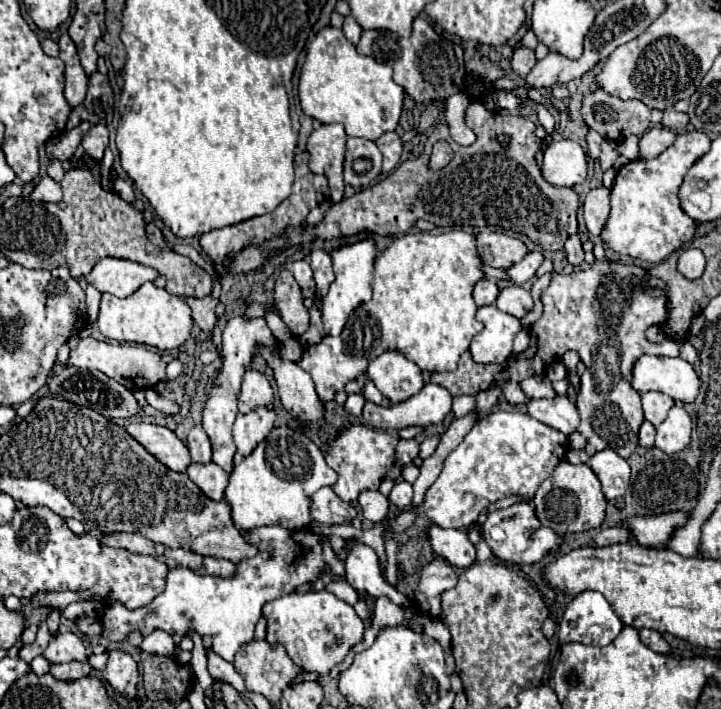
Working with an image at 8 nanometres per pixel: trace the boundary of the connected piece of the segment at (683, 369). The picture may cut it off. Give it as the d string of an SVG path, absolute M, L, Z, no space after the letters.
M642 355L634 361L632 387L638 393L660 391L672 397L676 403L694 403L700 391L700 379L690 363L676 357Z

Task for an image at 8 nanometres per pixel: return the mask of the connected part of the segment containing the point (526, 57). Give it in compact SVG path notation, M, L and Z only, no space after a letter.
M520 45L520 47L514 49L514 55L512 55L512 69L514 69L518 75L526 77L526 75L532 71L534 65L536 65L534 49L524 47L524 45Z

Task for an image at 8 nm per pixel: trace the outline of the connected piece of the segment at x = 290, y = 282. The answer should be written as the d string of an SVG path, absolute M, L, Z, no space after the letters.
M282 269L282 273L276 279L274 287L274 305L278 309L280 319L286 323L292 335L304 335L308 331L310 313L304 307L304 297L294 281L292 273L288 269Z

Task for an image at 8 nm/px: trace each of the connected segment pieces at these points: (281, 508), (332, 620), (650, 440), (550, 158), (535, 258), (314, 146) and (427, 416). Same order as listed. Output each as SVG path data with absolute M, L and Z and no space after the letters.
M276 427L248 457L242 459L240 465L234 467L224 491L224 501L230 505L234 525L242 531L264 525L298 529L308 527L312 521L310 493L334 483L336 473L326 465L324 453L318 445L300 431Z
M328 591L304 595L290 593L270 601L266 603L264 617L268 619L266 639L270 643L282 643L290 659L300 669L316 671L320 675L326 675L336 663L340 663L364 635L364 621L356 615L356 611Z
M644 421L642 427L640 427L640 445L646 447L646 449L648 449L648 447L654 447L654 437L656 437L654 425L648 423L648 421Z
M570 139L552 141L546 147L542 175L556 187L574 187L586 179L586 155L582 147Z
M534 251L534 253L528 253L518 265L512 265L510 269L506 269L506 273L510 275L510 281L512 281L512 283L524 285L526 281L530 281L530 279L536 275L536 269L540 267L542 261L544 261L542 253Z
M320 125L312 131L308 139L310 153L310 169L314 173L326 175L330 183L329 199L338 203L344 198L344 181L342 181L342 161L346 151L346 133L344 127Z
M426 383L424 389L410 399L392 405L390 409L366 403L362 411L362 421L374 429L402 429L410 425L428 427L438 425L450 413L452 397L446 389L434 383Z

